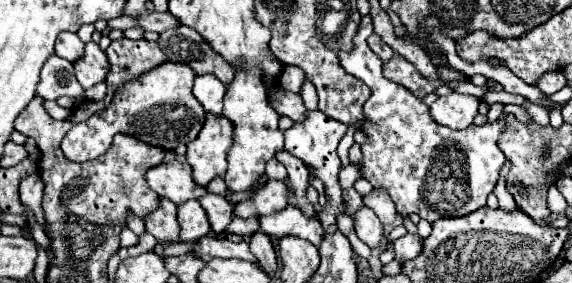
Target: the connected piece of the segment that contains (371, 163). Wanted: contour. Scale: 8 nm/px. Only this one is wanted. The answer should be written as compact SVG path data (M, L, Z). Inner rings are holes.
M364 16L361 19L359 30L354 36L354 48L350 52L340 52L340 66L360 78L370 90L372 96L366 100L364 104L364 128L362 132L366 134L366 142L362 144L362 162L360 172L362 178L368 180L374 188L386 188L398 208L398 214L408 216L410 212L416 212L420 218L426 218L430 222L436 222L438 218L448 218L448 216L462 216L462 214L470 214L482 206L486 206L486 198L488 194L494 190L496 182L498 182L498 172L504 164L504 154L500 152L500 148L496 146L496 140L500 136L500 132L504 130L504 118L484 126L468 126L464 130L452 130L452 128L444 128L440 124L436 124L430 116L428 116L428 106L418 100L416 96L412 96L412 92L404 90L398 84L392 84L390 80L386 80L382 76L382 60L378 60L378 56L374 56L368 48L367 38L373 33L373 23L371 16ZM440 184L472 184L472 192L468 190L468 194L472 194L472 200L460 200L454 194L446 196L444 186Z

